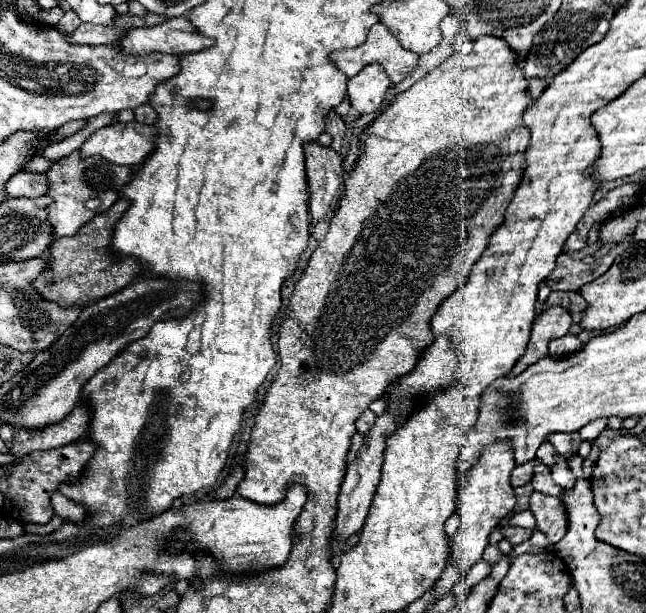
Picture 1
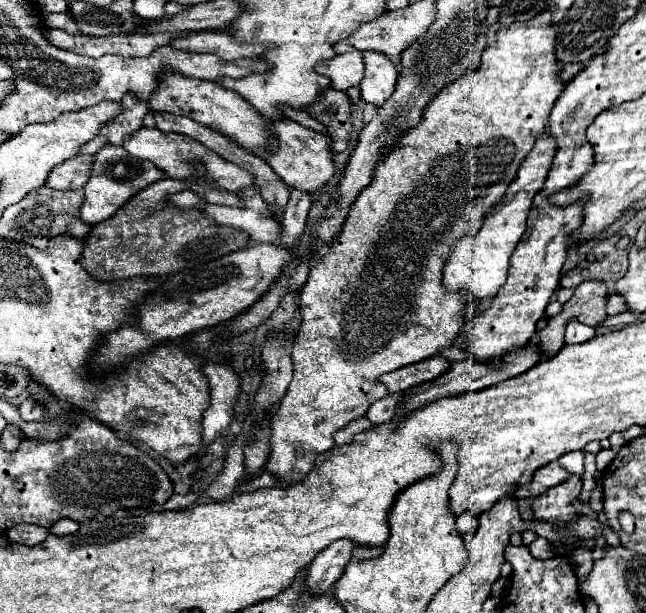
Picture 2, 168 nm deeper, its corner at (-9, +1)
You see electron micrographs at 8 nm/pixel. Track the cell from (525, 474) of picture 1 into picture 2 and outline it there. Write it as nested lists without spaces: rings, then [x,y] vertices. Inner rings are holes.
[[[558,461],[548,463],[546,467],[540,467],[540,469],[534,473],[534,481],[542,483],[544,487],[560,485],[560,483],[564,483],[566,479],[570,479],[570,473],[568,473],[564,467],[560,467]]]

